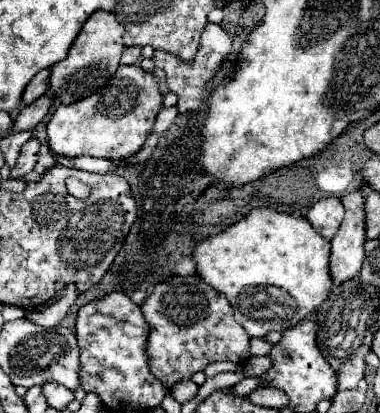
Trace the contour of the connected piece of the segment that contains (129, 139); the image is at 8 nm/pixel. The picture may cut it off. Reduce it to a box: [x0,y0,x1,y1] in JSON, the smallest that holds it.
[46,65,162,159]

